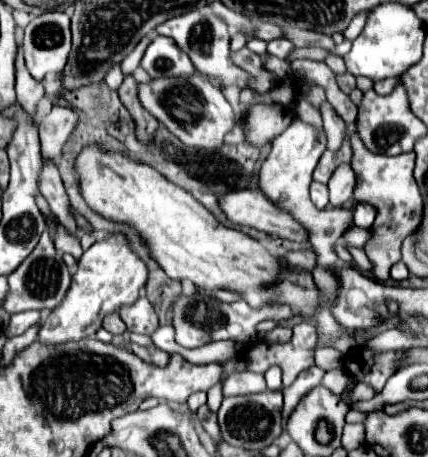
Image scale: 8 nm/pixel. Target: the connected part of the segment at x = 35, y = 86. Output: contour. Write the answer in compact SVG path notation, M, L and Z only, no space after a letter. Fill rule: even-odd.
M18 48L18 58L16 58L16 94L20 104L24 106L24 110L32 116L36 116L36 104L40 102L40 98L44 96L44 88L38 80L34 80L30 76L30 72L24 66L24 58L22 58L22 50Z

